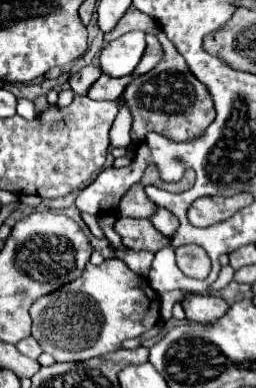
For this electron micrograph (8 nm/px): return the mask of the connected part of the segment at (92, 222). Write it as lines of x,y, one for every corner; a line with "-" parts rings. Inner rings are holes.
82,214
82,220
86,222
86,226
90,228
90,232
96,236
96,238
104,238
104,232
100,228
100,214
98,216
90,216
90,214

